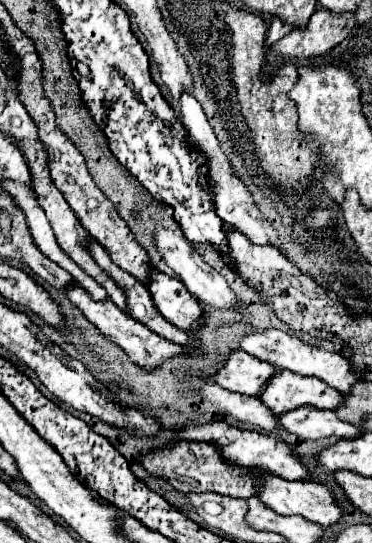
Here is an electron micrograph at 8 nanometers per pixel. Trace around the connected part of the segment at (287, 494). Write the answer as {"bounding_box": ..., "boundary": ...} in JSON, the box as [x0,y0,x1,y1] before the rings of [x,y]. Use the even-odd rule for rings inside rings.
{"bounding_box":[260,475,344,527],"boundary":[[[276,475],[262,477],[260,501],[264,505],[268,505],[272,511],[276,511],[278,515],[302,515],[304,519],[314,521],[322,527],[336,525],[340,521],[340,517],[344,515],[344,509],[332,497],[330,487],[320,485],[320,483],[312,483],[312,481],[286,481],[286,479],[276,477]]]}

